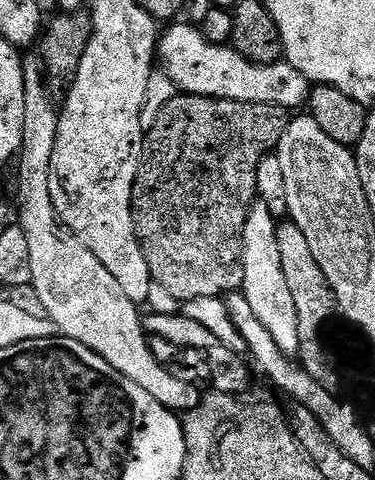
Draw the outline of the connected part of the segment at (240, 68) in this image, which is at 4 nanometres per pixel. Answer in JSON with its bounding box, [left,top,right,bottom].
[157,22,313,109]

